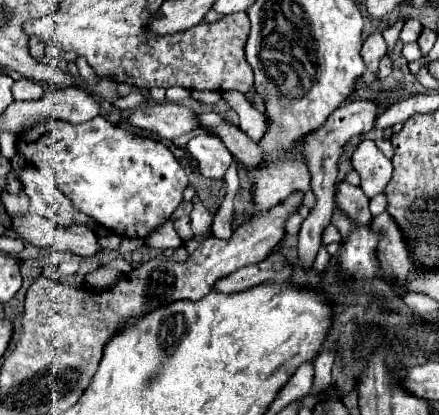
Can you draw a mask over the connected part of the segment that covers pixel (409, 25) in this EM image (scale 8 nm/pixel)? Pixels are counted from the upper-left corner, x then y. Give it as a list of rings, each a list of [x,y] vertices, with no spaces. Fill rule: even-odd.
[[[408,18],[408,20],[404,22],[402,32],[400,32],[400,40],[402,40],[402,44],[416,42],[416,40],[418,40],[418,36],[420,36],[420,22],[418,22],[418,20]]]

